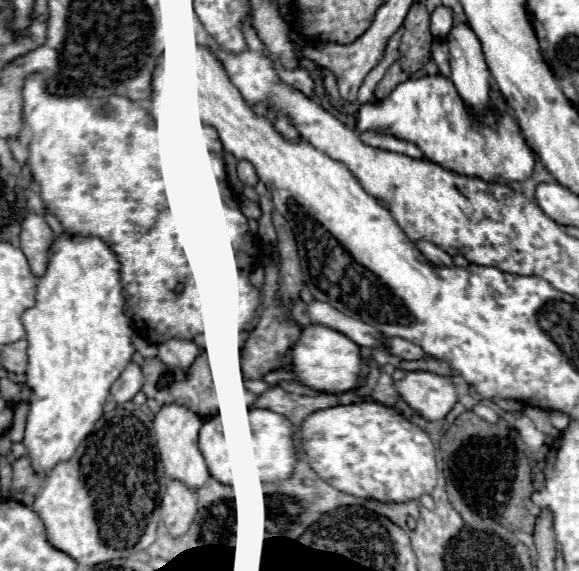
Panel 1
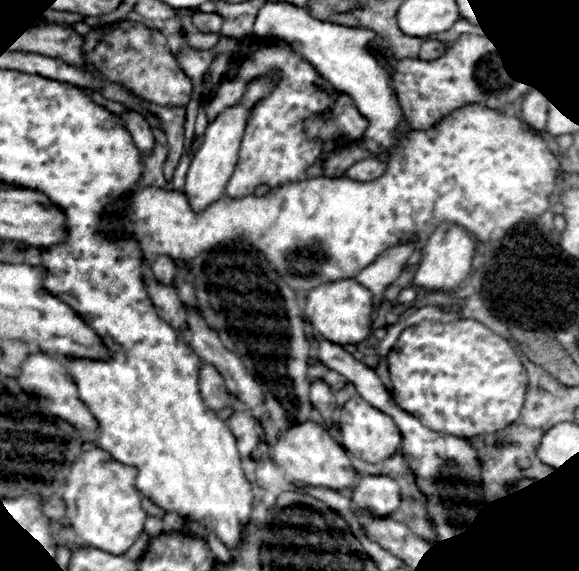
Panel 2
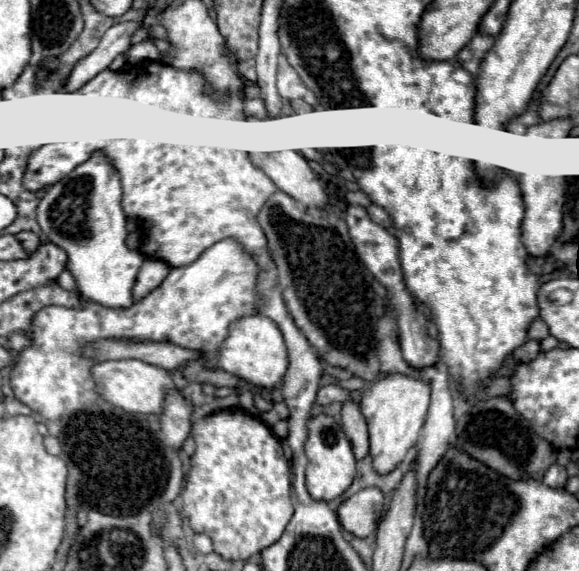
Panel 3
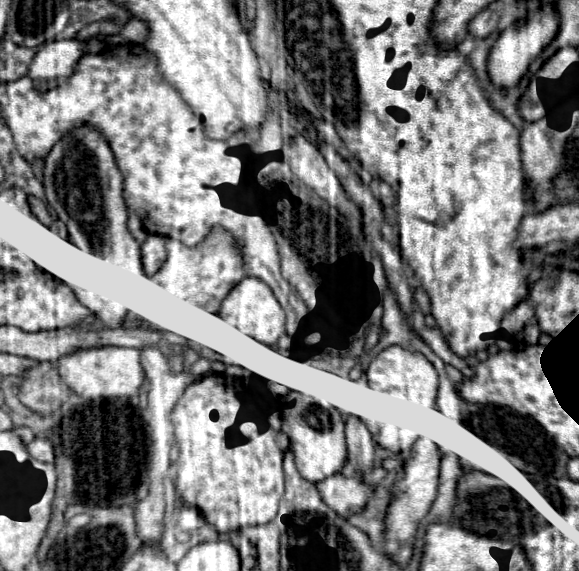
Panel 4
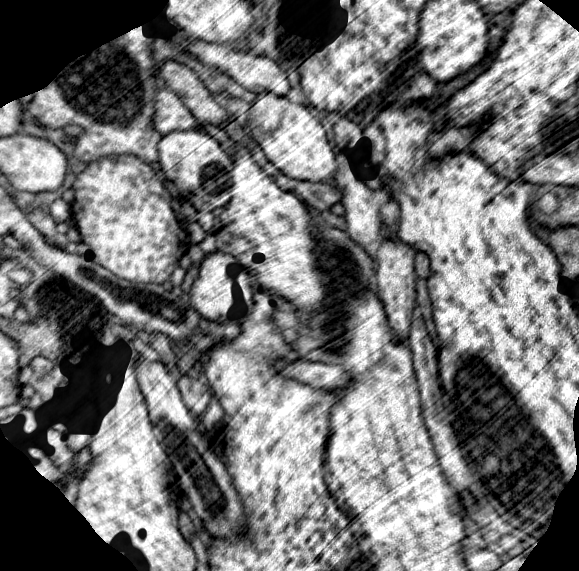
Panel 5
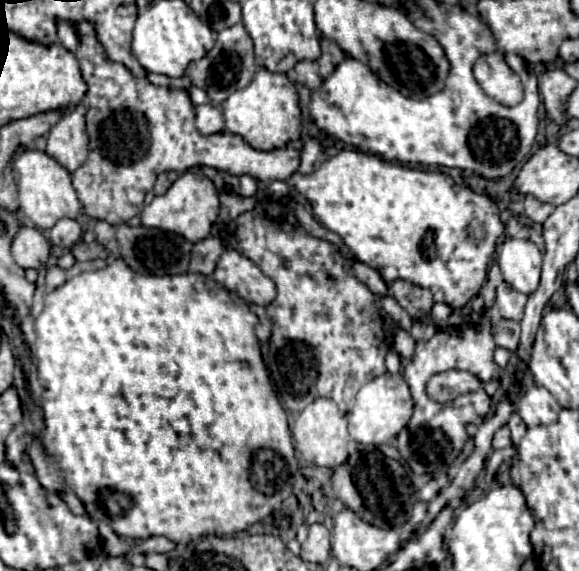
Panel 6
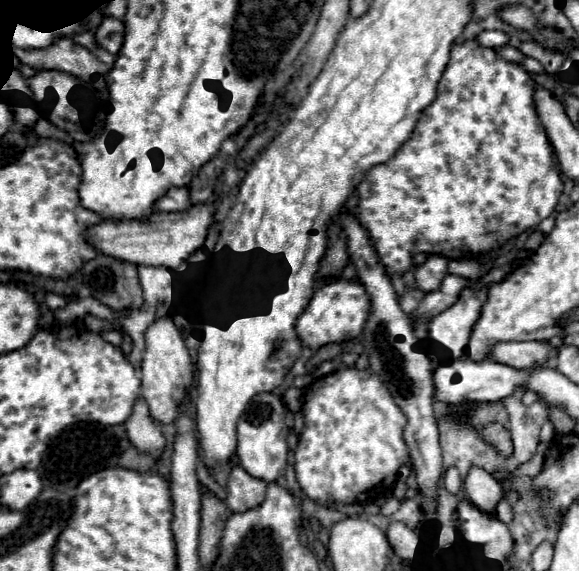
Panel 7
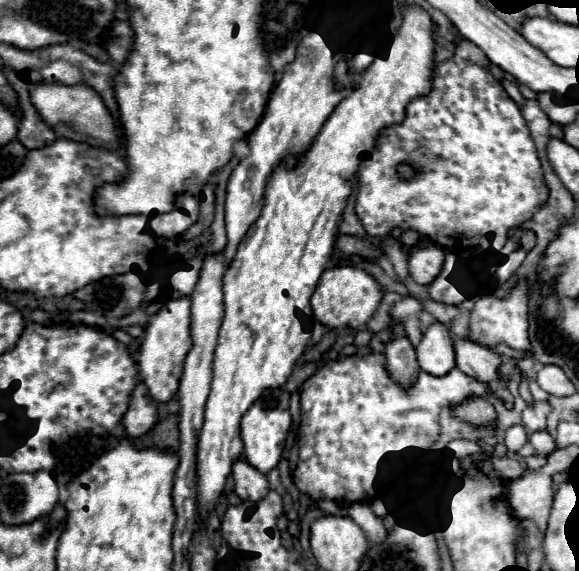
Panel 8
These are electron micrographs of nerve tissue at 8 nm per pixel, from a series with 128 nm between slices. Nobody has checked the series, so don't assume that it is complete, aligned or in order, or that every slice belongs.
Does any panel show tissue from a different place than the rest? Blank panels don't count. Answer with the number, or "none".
6

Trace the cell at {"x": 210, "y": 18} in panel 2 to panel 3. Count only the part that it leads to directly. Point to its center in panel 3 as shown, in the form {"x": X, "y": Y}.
{"x": 143, "y": 51}

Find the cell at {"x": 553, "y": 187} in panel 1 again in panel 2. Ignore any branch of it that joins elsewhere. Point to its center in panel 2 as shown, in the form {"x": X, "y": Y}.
{"x": 434, "y": 9}

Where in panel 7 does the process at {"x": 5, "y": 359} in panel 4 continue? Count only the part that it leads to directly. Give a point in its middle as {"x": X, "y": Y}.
{"x": 518, "y": 355}

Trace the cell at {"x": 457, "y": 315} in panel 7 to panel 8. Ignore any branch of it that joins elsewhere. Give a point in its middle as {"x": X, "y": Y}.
{"x": 435, "y": 355}

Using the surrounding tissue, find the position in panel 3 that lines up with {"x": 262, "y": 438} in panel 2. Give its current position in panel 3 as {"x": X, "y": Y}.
{"x": 415, "y": 379}

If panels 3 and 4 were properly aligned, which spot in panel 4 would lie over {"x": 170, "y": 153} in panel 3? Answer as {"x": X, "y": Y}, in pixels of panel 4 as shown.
{"x": 167, "y": 116}

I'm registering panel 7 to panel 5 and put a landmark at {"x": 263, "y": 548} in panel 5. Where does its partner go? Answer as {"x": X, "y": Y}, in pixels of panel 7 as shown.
{"x": 504, "y": 155}

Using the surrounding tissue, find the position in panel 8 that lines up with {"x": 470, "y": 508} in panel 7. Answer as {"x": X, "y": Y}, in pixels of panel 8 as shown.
{"x": 460, "y": 508}

